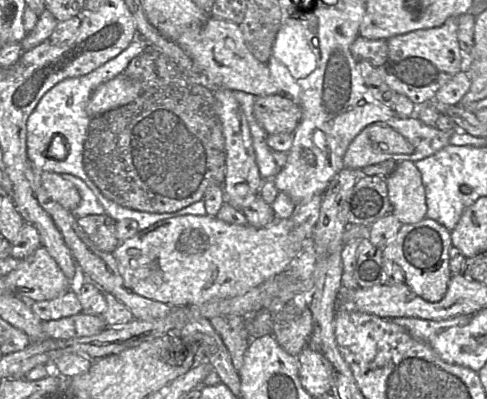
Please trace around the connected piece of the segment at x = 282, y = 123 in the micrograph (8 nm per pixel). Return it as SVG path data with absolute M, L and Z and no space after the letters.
M283 93L256 96L253 115L268 135L293 134L302 118L301 107Z

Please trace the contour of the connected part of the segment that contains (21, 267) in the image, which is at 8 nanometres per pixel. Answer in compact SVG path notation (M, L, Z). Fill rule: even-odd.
M42 245L26 258L19 260L18 265L4 275L3 279L10 293L29 302L54 299L71 288L71 282Z

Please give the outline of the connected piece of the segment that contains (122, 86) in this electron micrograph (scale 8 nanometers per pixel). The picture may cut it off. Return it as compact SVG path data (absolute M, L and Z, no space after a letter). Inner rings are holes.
M119 74L101 84L91 95L86 113L90 118L134 101L142 93L140 81Z

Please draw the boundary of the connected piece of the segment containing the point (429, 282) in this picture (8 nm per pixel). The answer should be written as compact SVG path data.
M424 218L415 224L405 224L383 248L383 259L391 260L404 272L404 283L418 296L429 302L440 301L452 277L449 268L451 232L435 220Z

